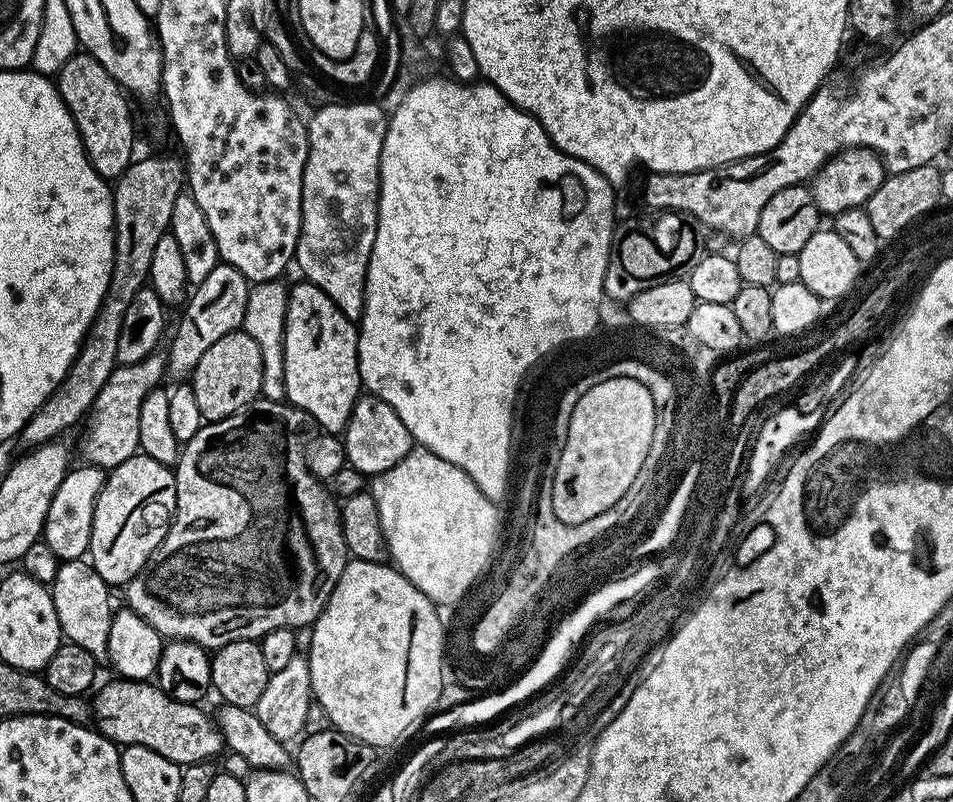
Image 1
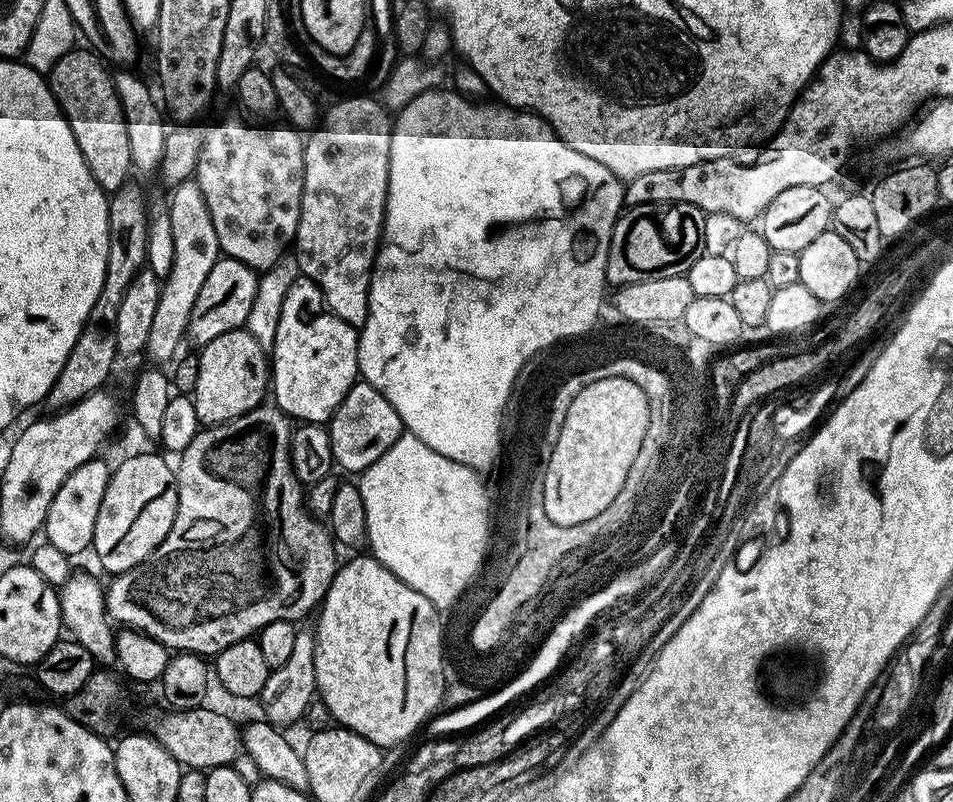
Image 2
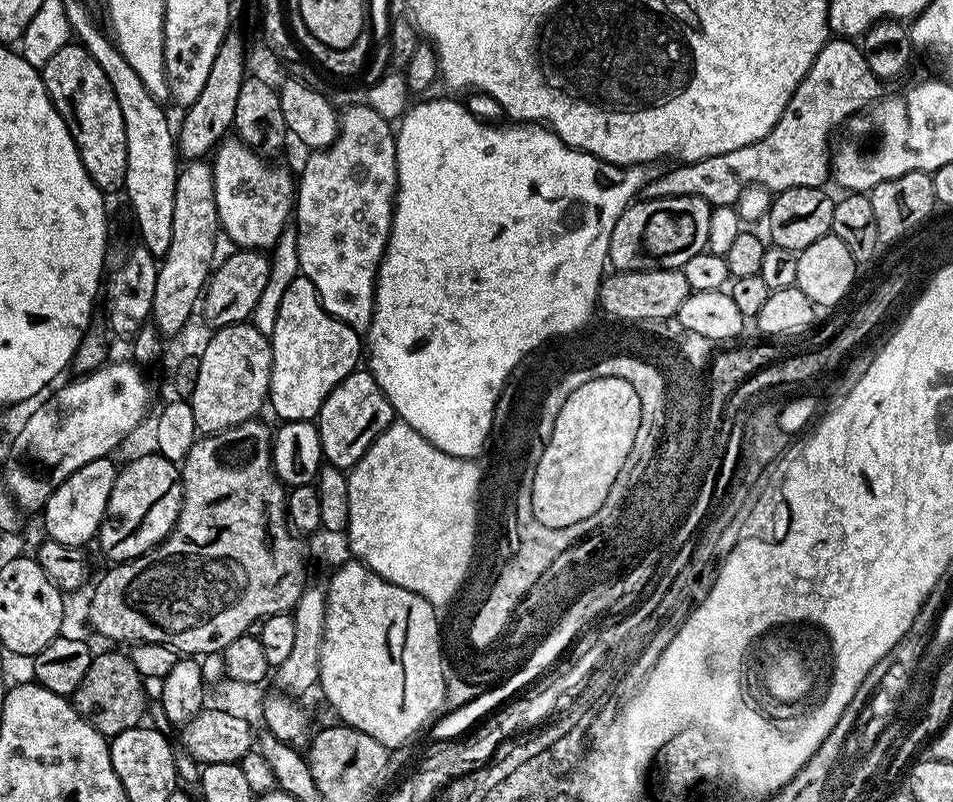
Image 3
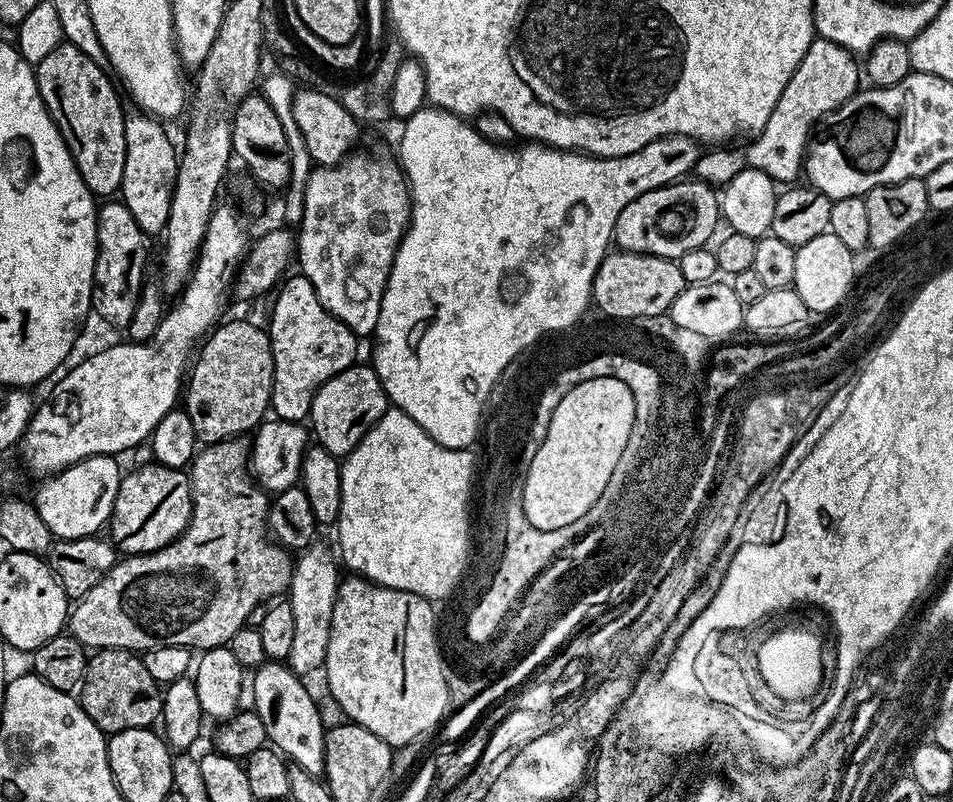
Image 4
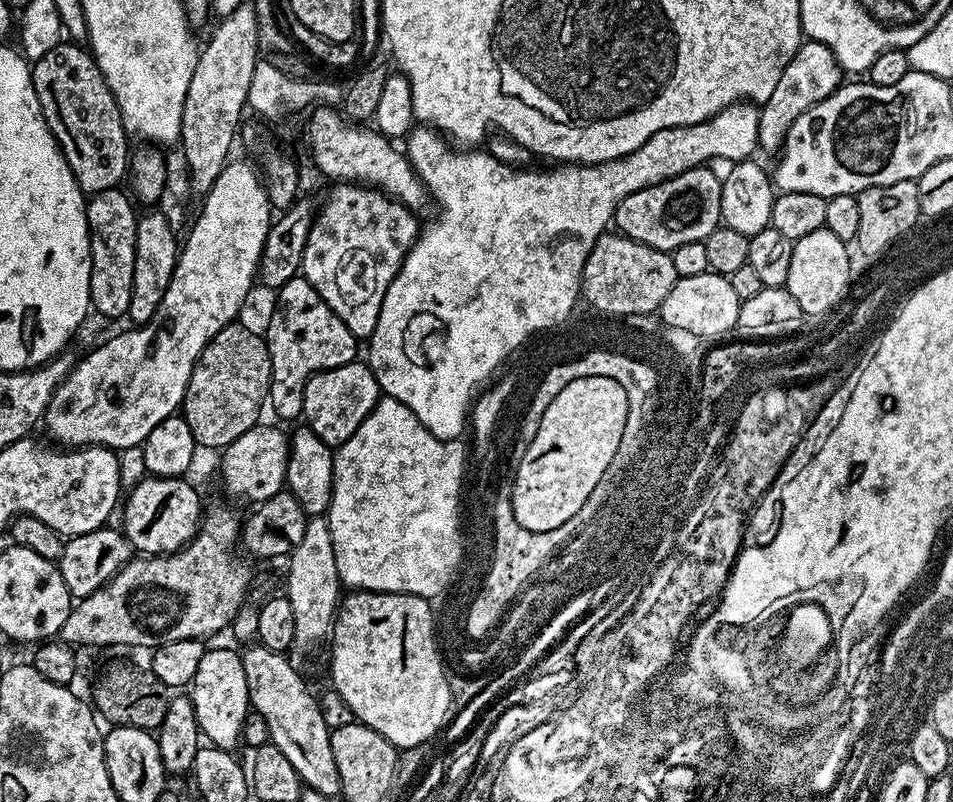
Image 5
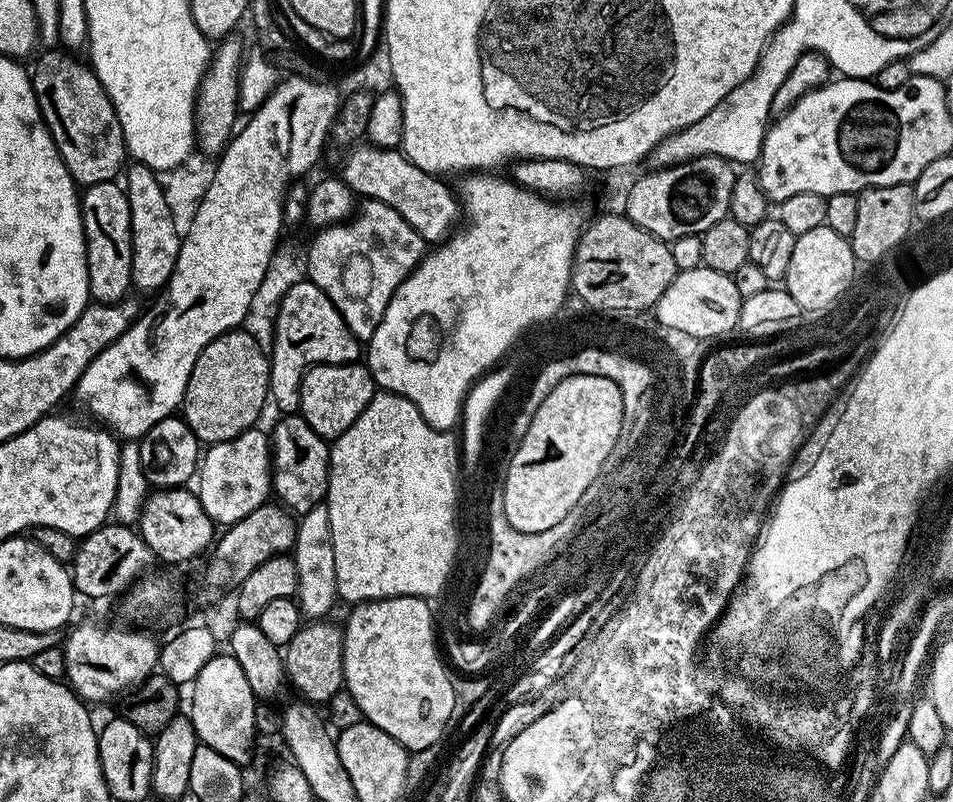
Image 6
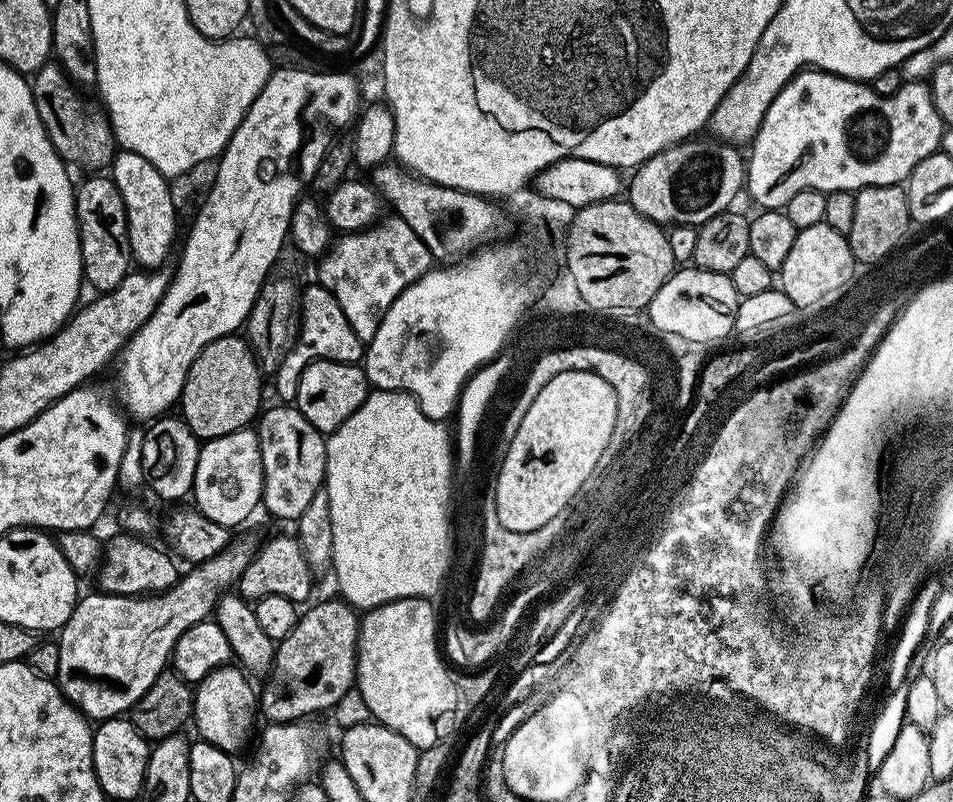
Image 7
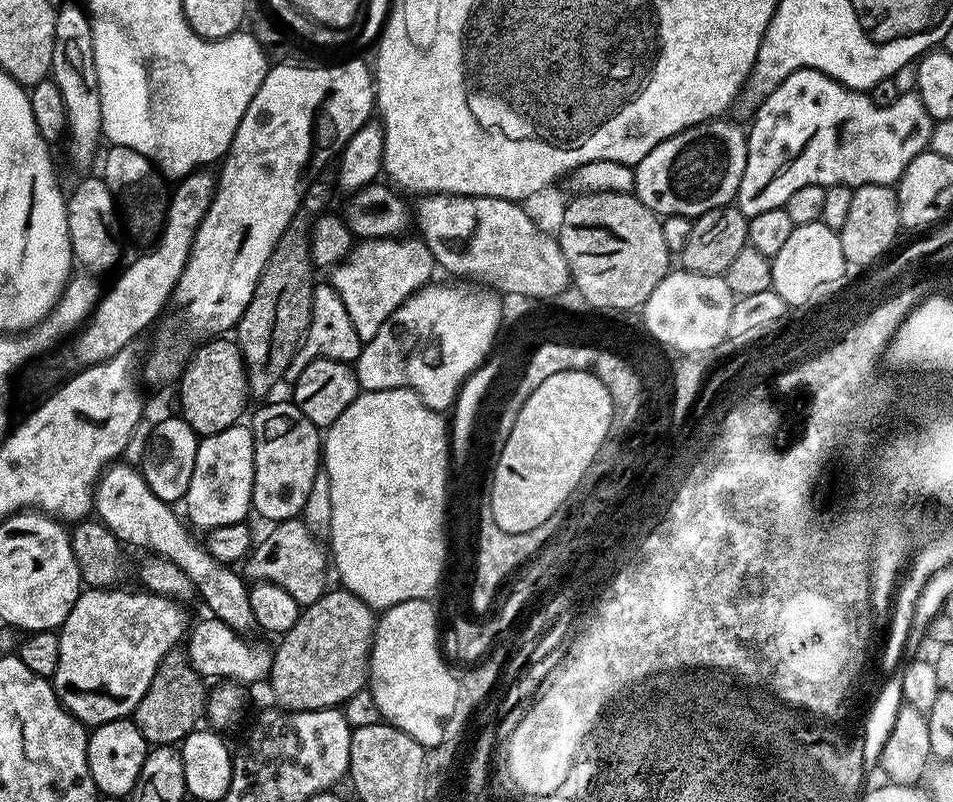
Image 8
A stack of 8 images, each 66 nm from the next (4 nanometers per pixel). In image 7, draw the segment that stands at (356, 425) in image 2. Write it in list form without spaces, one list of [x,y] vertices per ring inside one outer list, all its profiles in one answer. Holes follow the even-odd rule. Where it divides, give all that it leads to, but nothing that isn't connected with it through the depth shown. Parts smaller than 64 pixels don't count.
[[[316,360],[307,364],[298,378],[298,390],[294,407],[298,409],[319,432],[331,434],[362,406],[368,396],[370,385],[368,375],[364,373],[360,364],[343,364],[337,360]]]

